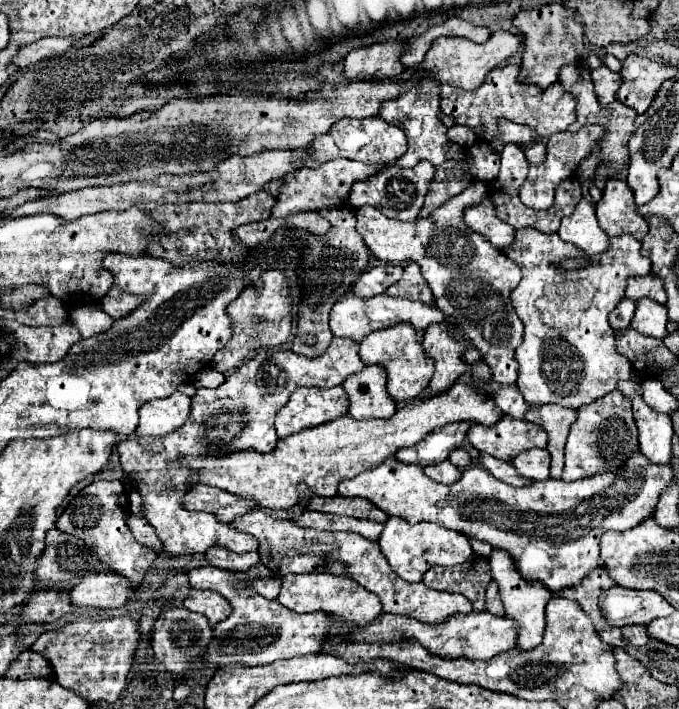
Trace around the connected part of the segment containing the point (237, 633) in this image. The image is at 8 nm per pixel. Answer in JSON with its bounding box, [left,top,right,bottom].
[188,566,336,666]

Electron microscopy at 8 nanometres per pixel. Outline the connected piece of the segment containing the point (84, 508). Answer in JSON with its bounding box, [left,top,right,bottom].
[56,480,158,588]

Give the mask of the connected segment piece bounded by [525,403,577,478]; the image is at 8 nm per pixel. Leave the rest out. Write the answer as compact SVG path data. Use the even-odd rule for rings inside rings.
M545 404L527 412L525 420L548 430L548 452L552 456L550 476L560 478L564 468L564 446L571 424L576 420L576 411L558 404Z

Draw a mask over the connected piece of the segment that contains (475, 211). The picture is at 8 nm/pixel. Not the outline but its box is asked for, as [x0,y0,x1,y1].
[464,198,516,252]

